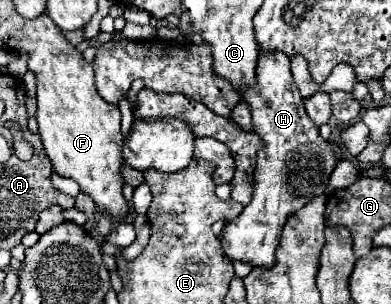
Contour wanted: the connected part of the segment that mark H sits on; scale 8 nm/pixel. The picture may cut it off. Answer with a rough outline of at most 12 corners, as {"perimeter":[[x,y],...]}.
{"perimeter":[[284,53],[242,89],[262,149],[228,259],[272,267],[284,221],[338,161]]}

